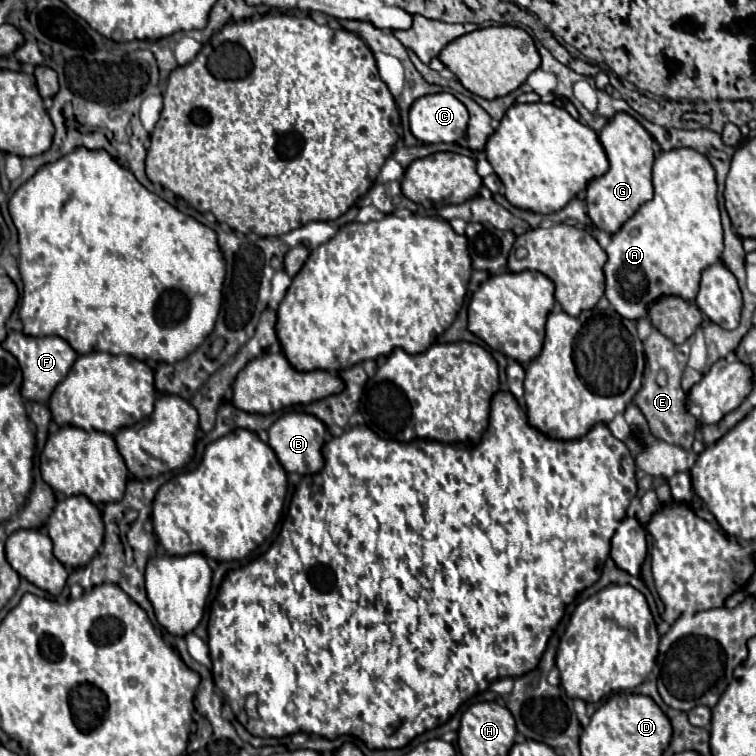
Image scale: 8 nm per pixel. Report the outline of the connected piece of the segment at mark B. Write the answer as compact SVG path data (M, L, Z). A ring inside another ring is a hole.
M292 412L284 414L278 418L270 430L268 430L268 444L276 452L280 464L284 466L286 472L298 472L298 474L314 474L324 466L322 460L322 444L326 436L326 426L312 414L302 414L302 412Z

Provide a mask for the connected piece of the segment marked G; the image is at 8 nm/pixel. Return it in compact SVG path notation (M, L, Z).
M618 112L612 120L608 120L598 138L606 150L610 168L606 174L590 180L586 188L586 210L598 230L614 234L644 202L652 200L654 140L644 130L644 126L626 112Z

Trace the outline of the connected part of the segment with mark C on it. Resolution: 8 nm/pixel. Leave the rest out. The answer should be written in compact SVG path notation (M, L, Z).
M450 92L422 96L410 108L410 130L420 142L456 142L466 126L468 110Z

